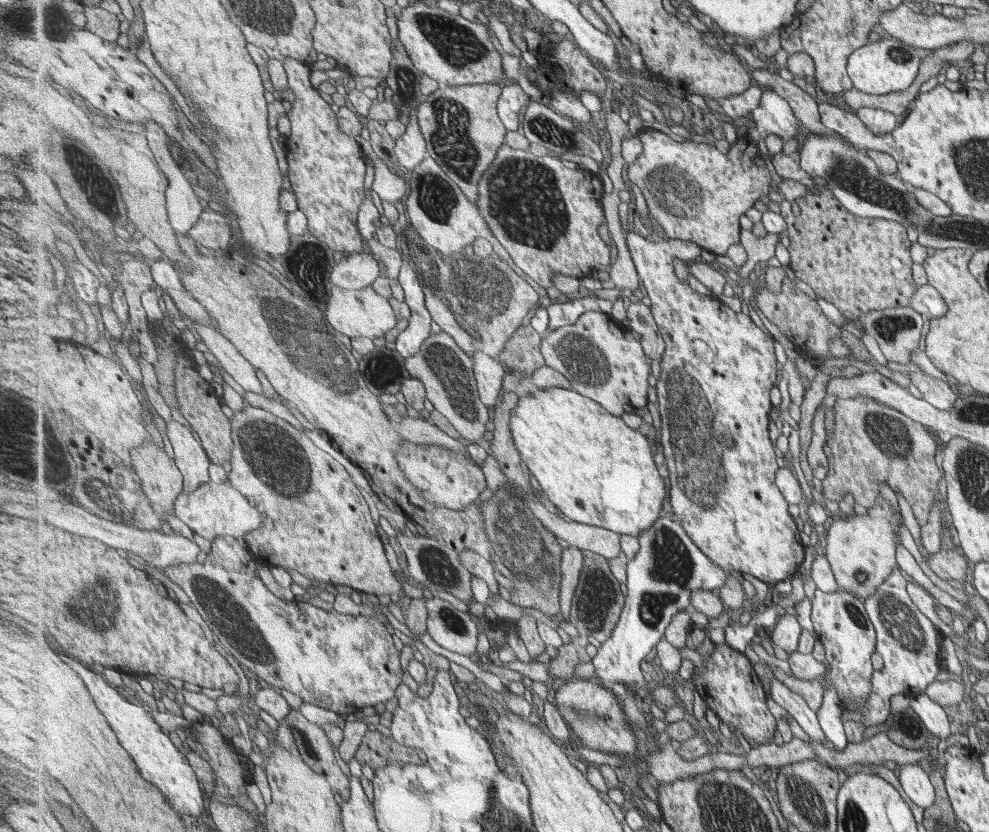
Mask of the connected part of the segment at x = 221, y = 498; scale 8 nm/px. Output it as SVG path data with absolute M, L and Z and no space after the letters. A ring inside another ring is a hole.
M210 481L194 492L184 491L176 500L177 516L202 537L215 541L218 536L248 536L262 526L262 514L233 484Z

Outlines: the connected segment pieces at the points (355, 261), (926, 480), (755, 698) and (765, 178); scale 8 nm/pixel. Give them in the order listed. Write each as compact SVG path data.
M354 253L345 256L336 265L331 279L333 285L348 289L372 286L385 270L382 262L372 253Z
M852 398L848 400L839 399L834 406L836 412L836 430L829 432L828 445L832 448L830 457L830 472L828 473L824 486L826 496L830 500L839 502L847 493L851 493L856 502L866 508L874 507L880 499L880 481L887 483L894 492L900 492L909 502L917 522L925 525L929 519L929 513L934 500L940 507L942 514L948 502L943 499L939 492L938 481L943 472L936 464L936 440L930 436L930 432L924 430L919 422L914 422L910 417L900 413L898 409L890 408L880 403L880 400L865 398Z
M730 643L715 644L715 651L707 657L704 666L694 672L693 680L699 694L709 708L731 727L731 732L742 732L745 737L760 745L775 741L778 734L778 720L768 706L768 695L761 676L750 662L750 658Z
M642 129L640 137L644 150L638 161L626 165L625 175L641 189L651 214L663 223L668 239L698 242L707 257L728 254L732 246L742 243L742 216L770 194L770 171L760 166L760 160L771 156L772 164L784 178L816 184L814 175L803 167L800 148L790 155L783 150L776 155L770 151L766 154L750 133L731 144L727 154L706 142L676 142L660 130Z

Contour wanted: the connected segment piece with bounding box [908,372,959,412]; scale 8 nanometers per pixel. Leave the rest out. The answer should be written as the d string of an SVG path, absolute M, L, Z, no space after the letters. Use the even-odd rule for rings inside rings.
M922 372L908 376L922 393L924 400L941 411L951 411L951 407L955 404L959 394L955 389L950 388L947 382L928 374L922 374Z

